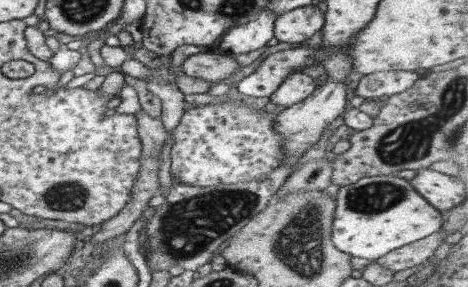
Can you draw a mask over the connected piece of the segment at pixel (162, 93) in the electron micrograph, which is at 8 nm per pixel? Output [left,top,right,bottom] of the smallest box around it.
[144,79,184,132]

